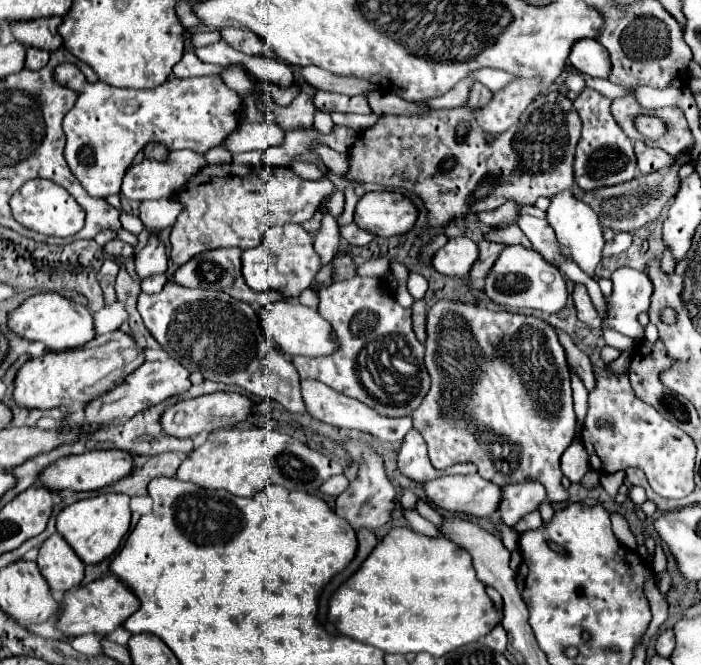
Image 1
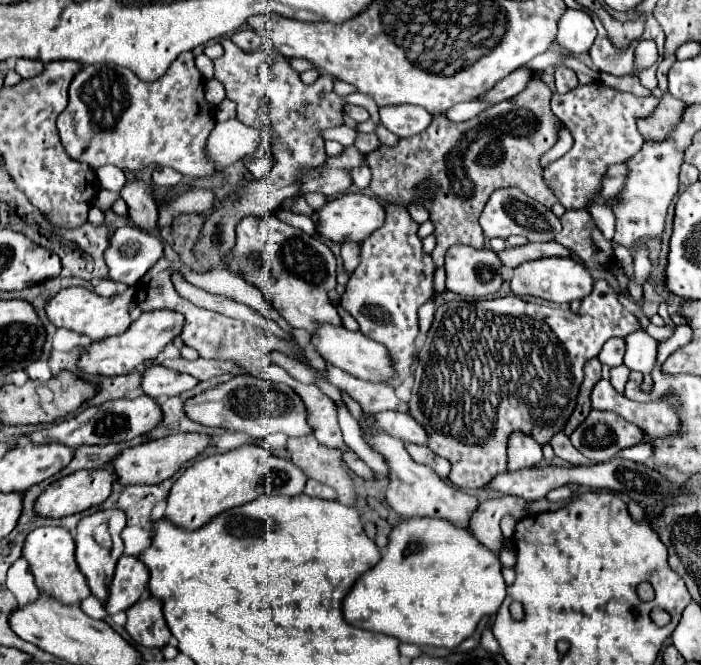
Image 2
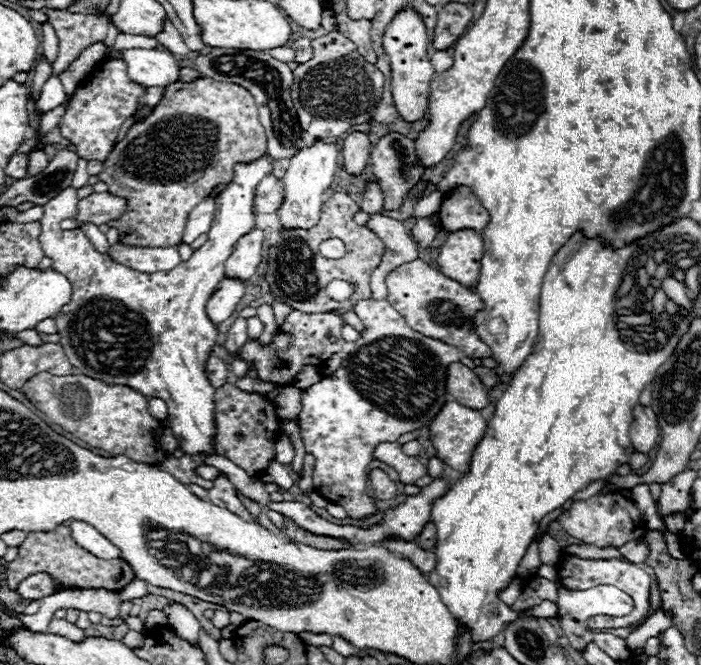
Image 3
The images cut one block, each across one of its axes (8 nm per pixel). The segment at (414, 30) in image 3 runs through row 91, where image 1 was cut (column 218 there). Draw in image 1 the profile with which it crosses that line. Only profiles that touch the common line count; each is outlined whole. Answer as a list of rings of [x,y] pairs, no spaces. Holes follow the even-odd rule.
[[[214,392],[210,396],[182,400],[182,402],[176,402],[174,406],[170,406],[162,414],[162,430],[170,436],[192,438],[200,432],[214,432],[220,428],[232,428],[232,426],[246,420],[246,416],[252,412],[252,406],[254,406],[254,402],[248,396],[238,394],[238,392]]]

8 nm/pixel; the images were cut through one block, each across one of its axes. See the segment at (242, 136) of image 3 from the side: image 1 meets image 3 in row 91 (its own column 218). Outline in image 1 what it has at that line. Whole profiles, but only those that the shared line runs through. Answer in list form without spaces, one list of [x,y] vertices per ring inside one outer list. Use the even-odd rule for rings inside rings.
[[[218,164],[206,166],[198,176],[194,176],[182,190],[178,198],[186,206],[172,226],[172,260],[182,266],[194,254],[238,246],[242,250],[258,246],[262,234],[270,226],[282,224],[302,224],[314,216],[322,200],[334,190],[330,178],[320,180],[302,180],[286,166],[262,166],[262,168],[244,168],[236,164]]]

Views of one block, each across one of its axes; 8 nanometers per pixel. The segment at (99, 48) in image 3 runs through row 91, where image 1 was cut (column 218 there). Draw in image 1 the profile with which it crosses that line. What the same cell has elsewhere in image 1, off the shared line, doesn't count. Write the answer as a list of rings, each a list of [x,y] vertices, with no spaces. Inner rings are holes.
[[[184,52],[182,60],[174,66],[174,74],[178,78],[188,78],[188,76],[208,76],[208,74],[222,74],[228,66],[218,66],[218,64],[206,64],[202,62],[194,52]]]

